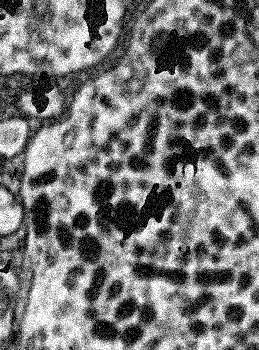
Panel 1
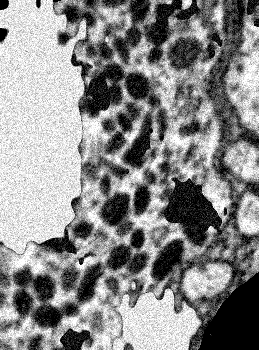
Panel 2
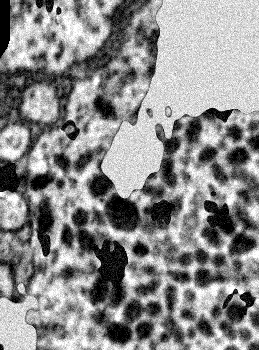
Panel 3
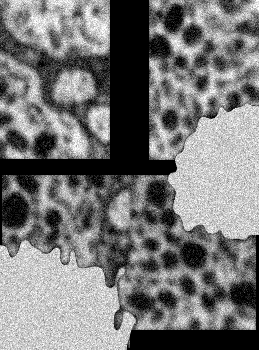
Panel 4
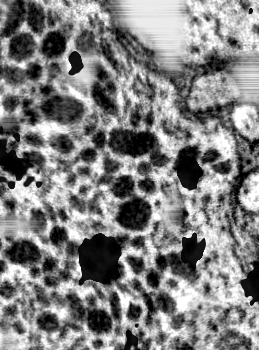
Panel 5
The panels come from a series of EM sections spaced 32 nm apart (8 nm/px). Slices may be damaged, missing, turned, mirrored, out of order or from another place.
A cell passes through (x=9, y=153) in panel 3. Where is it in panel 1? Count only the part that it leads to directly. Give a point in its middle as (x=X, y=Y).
(x=9, y=137)

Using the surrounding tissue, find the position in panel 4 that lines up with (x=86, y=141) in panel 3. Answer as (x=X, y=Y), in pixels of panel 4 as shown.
(x=16, y=120)

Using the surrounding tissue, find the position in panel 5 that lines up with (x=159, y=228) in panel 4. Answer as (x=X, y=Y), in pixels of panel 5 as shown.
(x=22, y=82)

